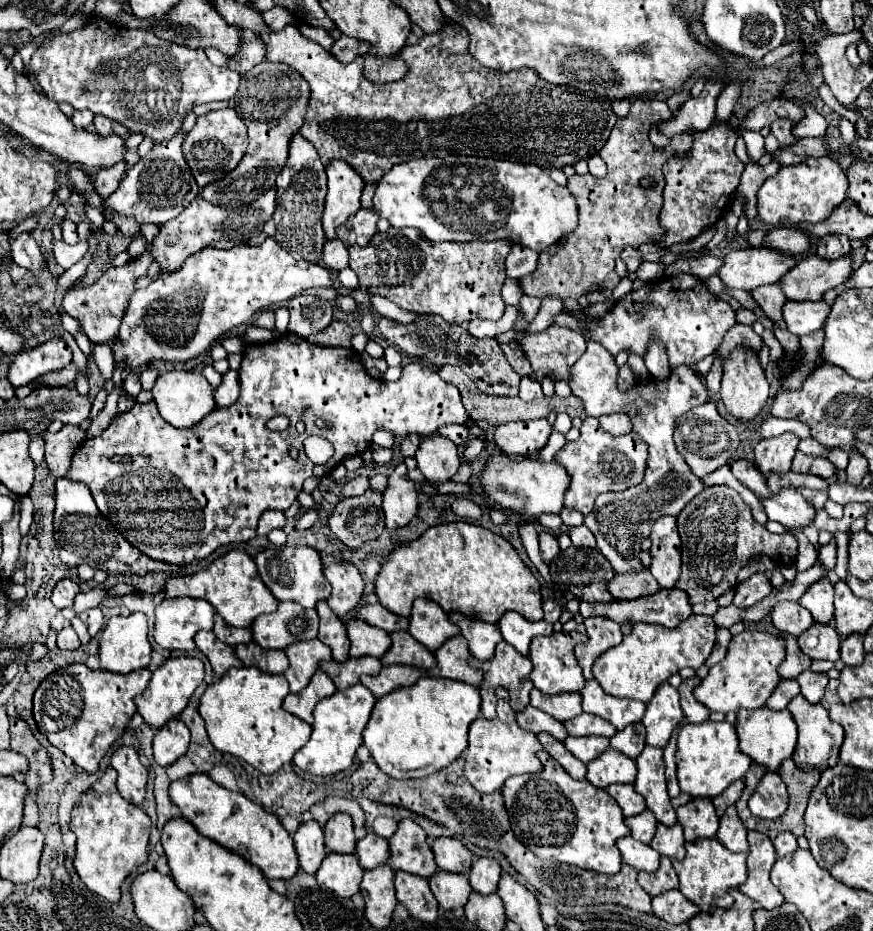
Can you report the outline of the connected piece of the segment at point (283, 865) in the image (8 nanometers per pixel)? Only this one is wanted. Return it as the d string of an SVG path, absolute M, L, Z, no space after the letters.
M196 772L172 782L170 798L180 808L182 816L192 822L196 830L200 830L200 834L244 856L250 864L258 866L266 878L286 880L298 872L298 856L294 850L292 836L282 828L278 816L254 804L242 792L232 792L212 782L208 774Z

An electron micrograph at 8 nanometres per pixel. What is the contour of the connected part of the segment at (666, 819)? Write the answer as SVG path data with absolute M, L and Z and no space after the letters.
M646 746L642 754L636 758L636 766L638 766L638 776L634 782L636 792L644 796L646 806L654 812L658 822L672 826L676 822L676 812L666 792L662 748Z

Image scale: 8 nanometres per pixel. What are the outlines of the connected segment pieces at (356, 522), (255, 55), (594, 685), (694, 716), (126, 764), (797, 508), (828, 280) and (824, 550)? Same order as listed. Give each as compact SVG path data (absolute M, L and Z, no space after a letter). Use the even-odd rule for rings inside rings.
M366 490L362 496L344 498L334 506L328 526L348 548L358 548L362 542L378 538L384 530L382 494Z
M250 30L242 32L242 50L228 58L228 68L240 74L252 70L256 64L264 60L264 42L260 38L250 38Z
M588 680L580 690L580 694L582 694L582 710L608 720L616 730L640 722L646 710L644 702L608 696L596 680Z
M694 676L694 678L686 678L686 680L682 680L678 692L680 692L680 706L682 706L682 712L684 712L686 720L698 724L698 722L708 720L710 712L706 710L704 704L696 702L696 698L692 696L692 690L694 690L696 684L698 684L698 676Z
M120 746L112 754L112 768L118 772L120 796L136 806L142 806L148 770L140 764L138 752L132 746Z
M782 488L774 498L762 500L762 506L770 520L776 520L788 528L802 528L812 522L816 510L794 488Z
M810 256L800 260L782 280L782 292L790 302L820 300L828 288L842 286L852 274L852 264L848 256L838 260L826 260Z
M834 540L830 544L826 544L826 546L820 546L818 564L824 566L824 570L828 570L828 572L834 570L834 566L836 566L836 542Z

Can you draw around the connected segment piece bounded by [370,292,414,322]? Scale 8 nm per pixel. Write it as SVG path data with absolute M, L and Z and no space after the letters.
M370 292L370 302L376 308L378 316L388 316L388 318L392 318L396 322L412 322L414 320L414 314L412 312L400 310L396 304L392 304L390 300L386 300L386 298L378 296L378 294L372 294Z

